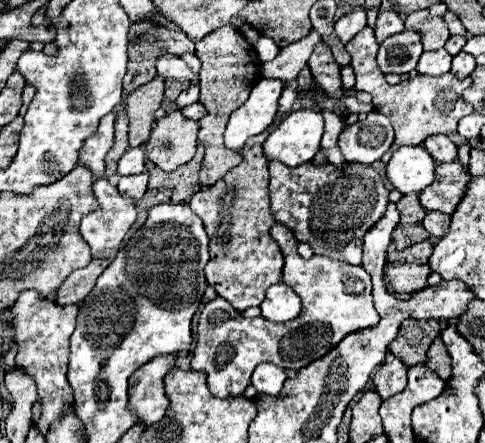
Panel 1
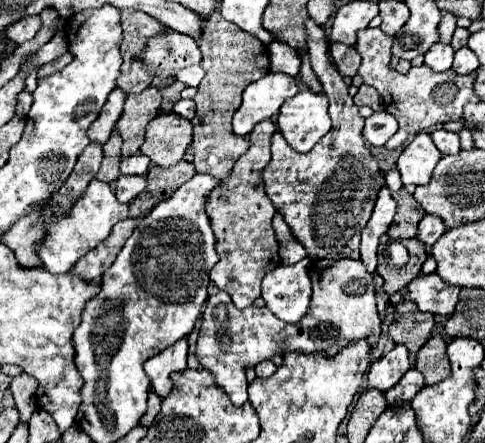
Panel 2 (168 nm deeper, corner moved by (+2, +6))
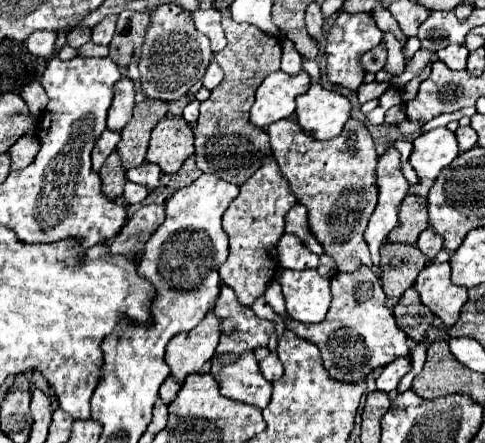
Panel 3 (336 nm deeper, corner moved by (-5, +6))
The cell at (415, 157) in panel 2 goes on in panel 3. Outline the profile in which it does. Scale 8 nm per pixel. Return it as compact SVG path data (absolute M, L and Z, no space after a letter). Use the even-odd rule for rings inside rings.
M433 128L413 140L413 152L409 156L409 162L421 180L435 180L457 154L459 148L455 134L447 128Z

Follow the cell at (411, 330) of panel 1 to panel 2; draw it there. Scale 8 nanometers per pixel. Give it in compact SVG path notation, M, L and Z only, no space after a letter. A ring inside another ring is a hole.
M404 298L398 302L394 318L388 328L390 336L396 344L404 344L410 354L416 354L432 336L434 316L420 312L412 300Z

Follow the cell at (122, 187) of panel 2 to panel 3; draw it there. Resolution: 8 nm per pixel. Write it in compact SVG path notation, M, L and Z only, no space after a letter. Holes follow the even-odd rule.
M129 182L125 184L125 192L123 192L123 198L125 198L125 204L141 204L145 200L145 196L149 194L149 188L143 186L143 184L135 184L135 182Z

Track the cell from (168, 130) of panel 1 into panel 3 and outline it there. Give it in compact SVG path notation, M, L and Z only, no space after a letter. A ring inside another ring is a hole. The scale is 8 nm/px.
M163 118L151 132L147 160L161 166L165 174L173 174L193 154L191 124L181 118Z

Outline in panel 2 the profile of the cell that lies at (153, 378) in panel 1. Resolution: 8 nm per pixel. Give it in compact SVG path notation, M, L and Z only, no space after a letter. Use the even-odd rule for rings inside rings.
M180 338L180 342L168 346L166 350L162 350L144 364L144 370L152 380L152 390L156 394L160 394L162 398L170 394L172 390L170 374L186 370L186 358L188 358L188 340Z

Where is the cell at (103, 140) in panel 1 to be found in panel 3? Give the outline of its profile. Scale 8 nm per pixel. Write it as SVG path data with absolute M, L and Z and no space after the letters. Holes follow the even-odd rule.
M121 78L119 84L115 84L113 104L107 114L107 128L123 130L123 126L127 126L127 122L133 116L133 106L135 106L135 84L129 78Z

